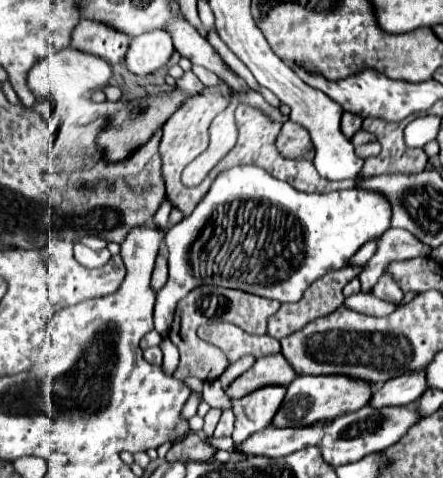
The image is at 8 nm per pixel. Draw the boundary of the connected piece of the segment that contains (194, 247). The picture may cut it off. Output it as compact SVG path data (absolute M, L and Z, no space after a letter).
M241 165L221 171L195 211L173 225L165 235L165 245L169 251L169 281L157 293L155 331L165 337L173 321L175 303L203 283L241 289L259 297L277 299L281 303L299 301L315 279L323 277L323 273L331 269L341 269L349 263L361 245L373 237L383 235L391 227L391 215L391 203L381 193L351 189L325 195L309 195L299 193L289 183L275 179L255 165Z

